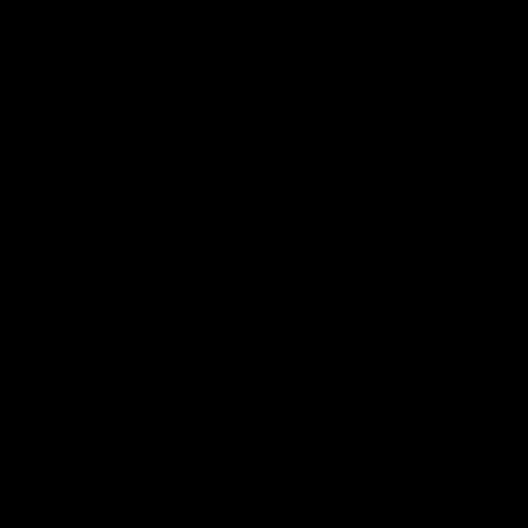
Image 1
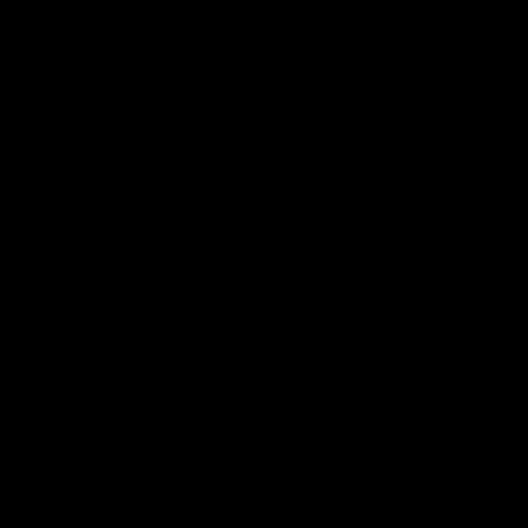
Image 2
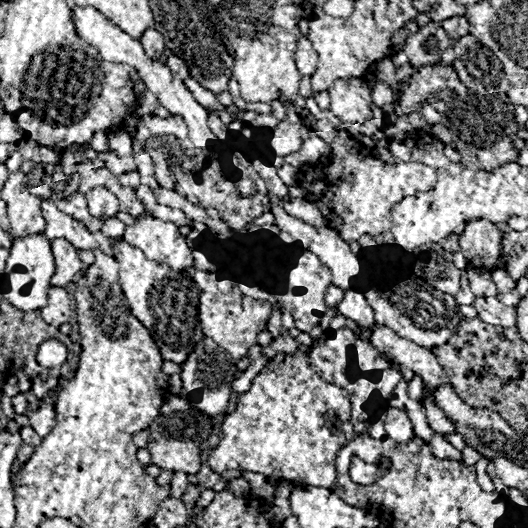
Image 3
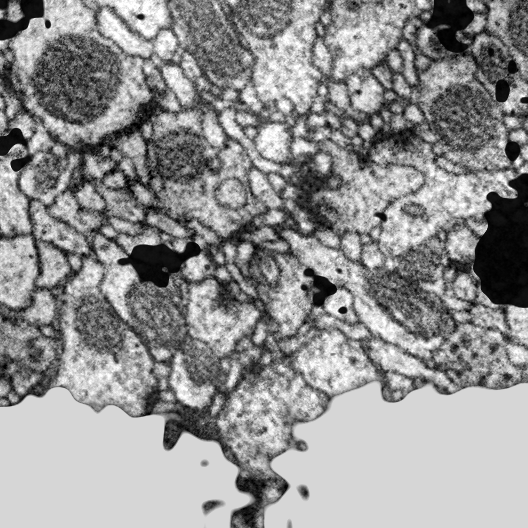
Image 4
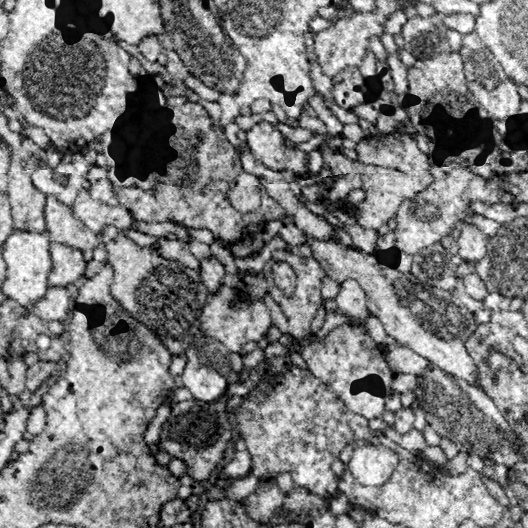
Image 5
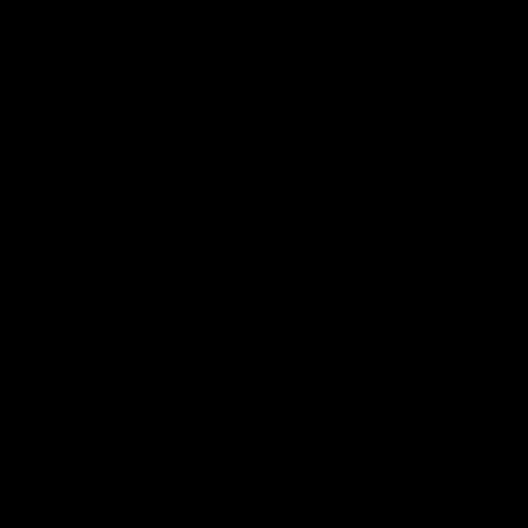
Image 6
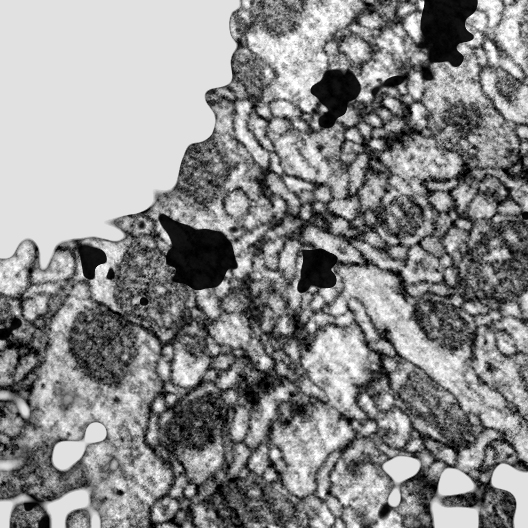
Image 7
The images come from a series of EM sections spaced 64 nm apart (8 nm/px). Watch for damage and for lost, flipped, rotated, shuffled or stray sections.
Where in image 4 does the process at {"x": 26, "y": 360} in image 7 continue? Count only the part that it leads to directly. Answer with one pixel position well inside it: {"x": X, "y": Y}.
{"x": 23, "y": 383}

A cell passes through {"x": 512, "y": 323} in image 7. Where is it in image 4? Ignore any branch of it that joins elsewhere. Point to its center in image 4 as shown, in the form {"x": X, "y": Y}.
{"x": 480, "y": 316}

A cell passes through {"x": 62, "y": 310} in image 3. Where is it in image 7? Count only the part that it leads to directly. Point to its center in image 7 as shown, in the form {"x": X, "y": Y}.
{"x": 34, "y": 309}

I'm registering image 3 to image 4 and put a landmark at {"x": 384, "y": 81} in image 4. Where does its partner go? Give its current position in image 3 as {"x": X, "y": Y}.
{"x": 370, "y": 84}

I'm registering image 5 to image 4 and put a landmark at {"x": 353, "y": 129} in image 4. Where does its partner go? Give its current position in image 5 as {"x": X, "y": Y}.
{"x": 339, "y": 130}

